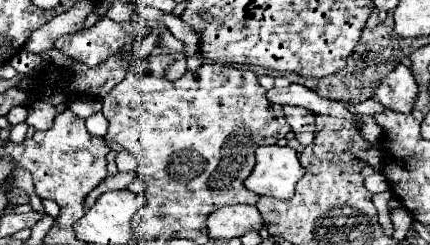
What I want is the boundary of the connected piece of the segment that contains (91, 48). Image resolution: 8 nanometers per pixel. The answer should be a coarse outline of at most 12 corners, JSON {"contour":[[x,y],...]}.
{"contour":[[101,18],[61,36],[55,48],[97,66],[133,42],[135,22]]}

